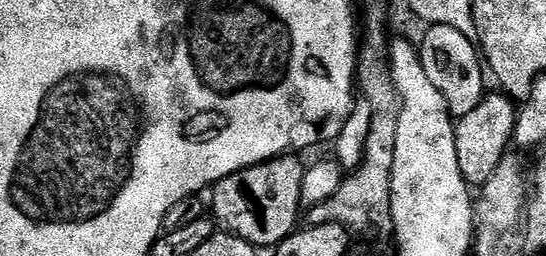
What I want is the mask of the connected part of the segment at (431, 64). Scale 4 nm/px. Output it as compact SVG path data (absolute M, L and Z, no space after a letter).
M432 25L419 43L419 56L423 63L427 79L443 95L448 103L450 114L457 119L473 111L485 94L485 69L476 44L463 33L449 26Z

